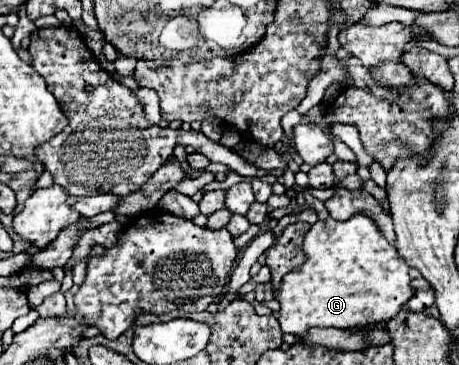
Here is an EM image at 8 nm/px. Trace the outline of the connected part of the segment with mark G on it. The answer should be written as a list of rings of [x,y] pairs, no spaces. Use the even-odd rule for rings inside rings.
[[[355,214],[349,220],[317,220],[303,242],[305,262],[281,280],[279,324],[283,332],[303,336],[313,326],[353,328],[391,320],[413,296],[409,264],[385,240],[375,220]]]

